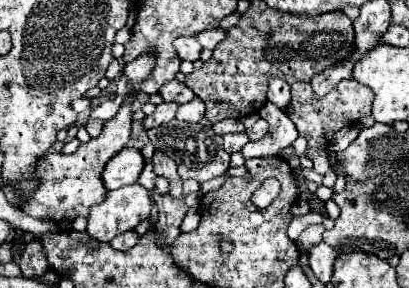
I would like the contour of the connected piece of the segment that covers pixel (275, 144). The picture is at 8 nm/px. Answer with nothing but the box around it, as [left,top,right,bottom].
[241,103,298,159]

